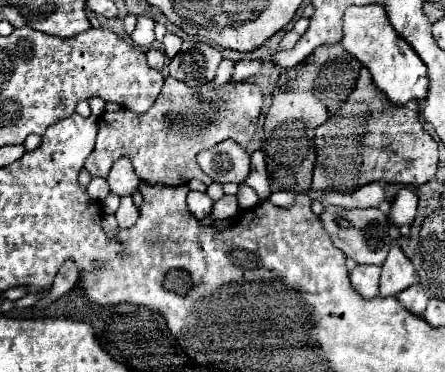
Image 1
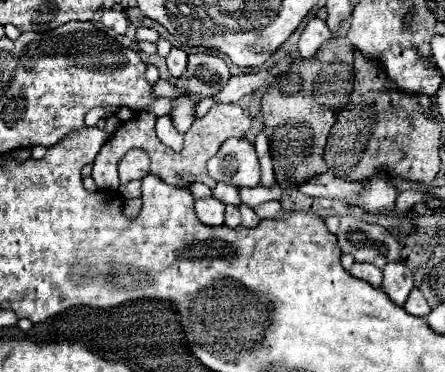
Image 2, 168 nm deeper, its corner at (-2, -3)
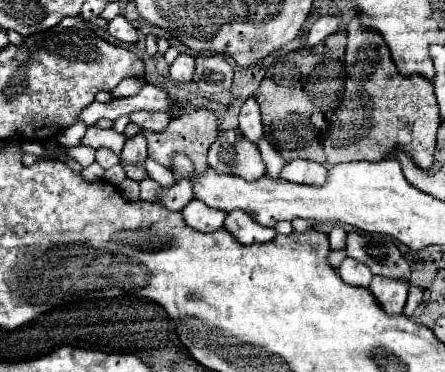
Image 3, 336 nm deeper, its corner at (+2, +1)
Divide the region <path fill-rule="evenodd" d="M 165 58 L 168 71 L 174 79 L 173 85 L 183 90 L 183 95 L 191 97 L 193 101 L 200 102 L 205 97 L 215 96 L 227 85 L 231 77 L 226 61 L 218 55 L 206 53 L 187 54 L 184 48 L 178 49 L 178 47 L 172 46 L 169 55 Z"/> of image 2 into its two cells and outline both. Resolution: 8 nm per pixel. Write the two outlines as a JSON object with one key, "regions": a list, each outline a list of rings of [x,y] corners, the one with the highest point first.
{"regions":[[[[172,46],[169,55],[165,58],[171,77],[181,78],[187,70],[187,53],[184,48],[178,49]]],[[[206,53],[187,54],[187,70],[181,78],[173,78],[173,85],[183,90],[183,95],[193,101],[215,96],[230,80],[226,61],[218,55]]]]}

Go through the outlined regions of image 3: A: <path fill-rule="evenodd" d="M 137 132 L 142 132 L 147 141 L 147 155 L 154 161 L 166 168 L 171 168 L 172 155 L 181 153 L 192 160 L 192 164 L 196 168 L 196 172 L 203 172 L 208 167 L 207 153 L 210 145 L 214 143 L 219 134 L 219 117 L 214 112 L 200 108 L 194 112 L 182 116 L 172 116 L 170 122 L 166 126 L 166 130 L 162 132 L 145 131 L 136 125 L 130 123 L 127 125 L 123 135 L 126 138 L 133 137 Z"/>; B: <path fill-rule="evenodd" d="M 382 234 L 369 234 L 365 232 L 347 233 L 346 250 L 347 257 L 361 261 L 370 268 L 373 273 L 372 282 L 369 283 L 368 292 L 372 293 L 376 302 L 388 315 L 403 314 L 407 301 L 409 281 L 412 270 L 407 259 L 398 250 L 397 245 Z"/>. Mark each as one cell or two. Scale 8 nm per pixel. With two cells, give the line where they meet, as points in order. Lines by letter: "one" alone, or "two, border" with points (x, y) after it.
A: one
B: two, border (373, 276), (381, 275), (408, 282)

